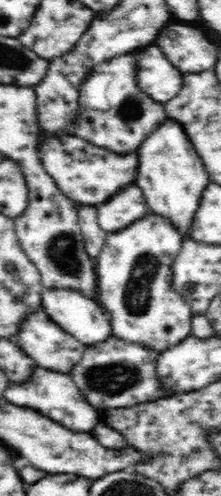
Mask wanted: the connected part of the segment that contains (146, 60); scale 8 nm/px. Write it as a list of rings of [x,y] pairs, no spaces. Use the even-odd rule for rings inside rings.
[[[157,46],[141,52],[141,66],[136,64],[136,84],[151,99],[164,103],[181,90],[183,74],[161,54]]]

